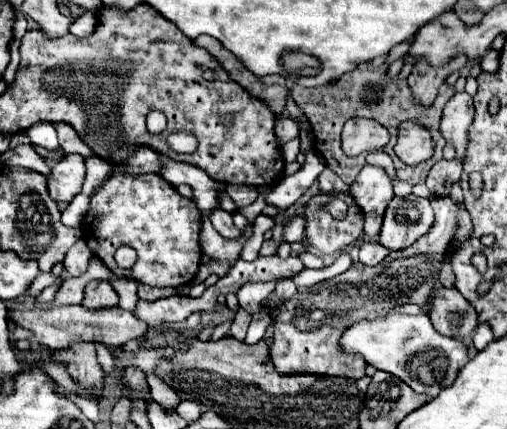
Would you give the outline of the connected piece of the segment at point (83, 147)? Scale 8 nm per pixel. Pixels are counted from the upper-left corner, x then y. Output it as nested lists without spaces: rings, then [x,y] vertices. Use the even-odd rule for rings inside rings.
[[[58,123],[56,131],[58,131],[60,145],[62,145],[62,149],[66,153],[78,153],[82,157],[94,157],[94,151],[78,137],[78,133],[74,131],[74,127],[70,127],[68,123]]]

